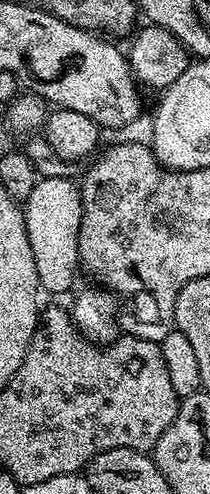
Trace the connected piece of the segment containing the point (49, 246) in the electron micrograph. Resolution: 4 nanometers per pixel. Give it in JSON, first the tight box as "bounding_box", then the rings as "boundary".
{"bounding_box":[22,178,84,295],"boundary":[[[40,178],[34,184],[34,192],[22,203],[22,209],[41,291],[45,295],[66,293],[75,284],[80,266],[78,232],[84,209],[79,185],[72,178]]]}

